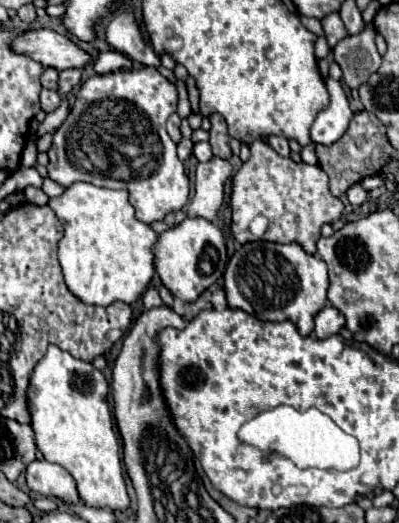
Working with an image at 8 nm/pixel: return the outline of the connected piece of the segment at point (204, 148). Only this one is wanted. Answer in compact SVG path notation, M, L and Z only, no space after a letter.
M197 142L195 148L193 148L193 154L195 154L195 158L197 158L199 162L207 162L207 160L213 158L213 154L211 154L211 146L209 146L207 142Z

